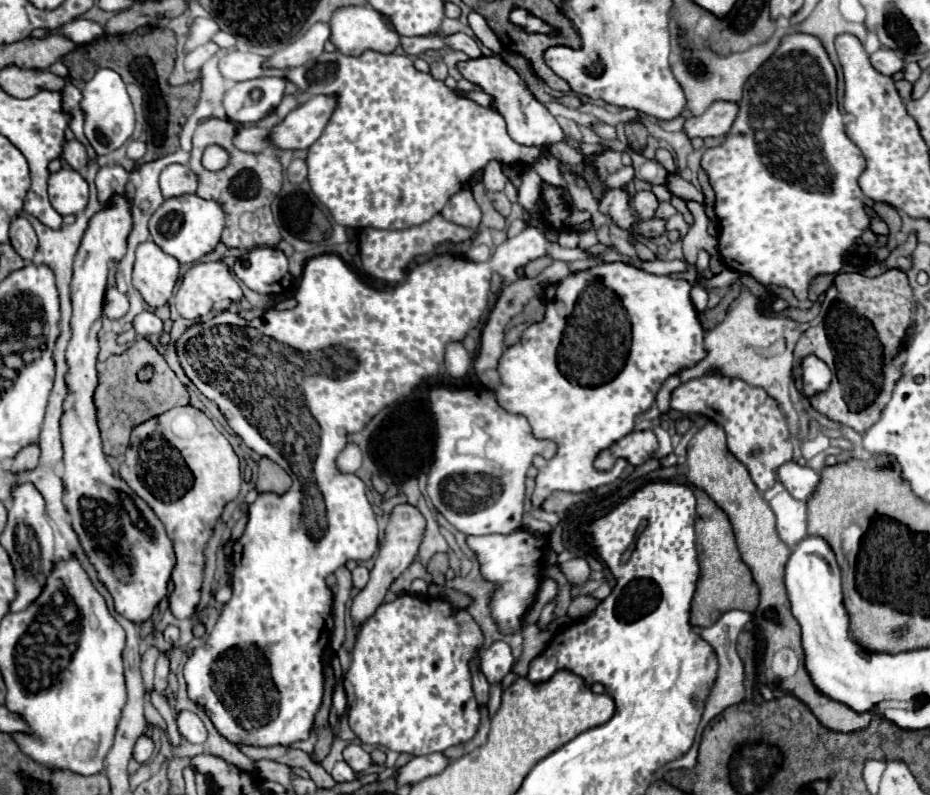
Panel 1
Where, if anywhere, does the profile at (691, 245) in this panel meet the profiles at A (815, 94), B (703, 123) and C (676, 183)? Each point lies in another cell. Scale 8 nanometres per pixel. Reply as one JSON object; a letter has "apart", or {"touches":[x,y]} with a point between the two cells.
{"A":{"touches":[717,245]},"B":"apart","C":{"touches":[694,200]}}

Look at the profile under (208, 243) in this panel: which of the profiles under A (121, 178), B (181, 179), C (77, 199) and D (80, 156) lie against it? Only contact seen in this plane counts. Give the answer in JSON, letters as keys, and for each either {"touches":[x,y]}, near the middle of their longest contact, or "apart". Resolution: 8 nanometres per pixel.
{"A":"apart","B":{"touches":[180,196]},"C":"apart","D":"apart"}

